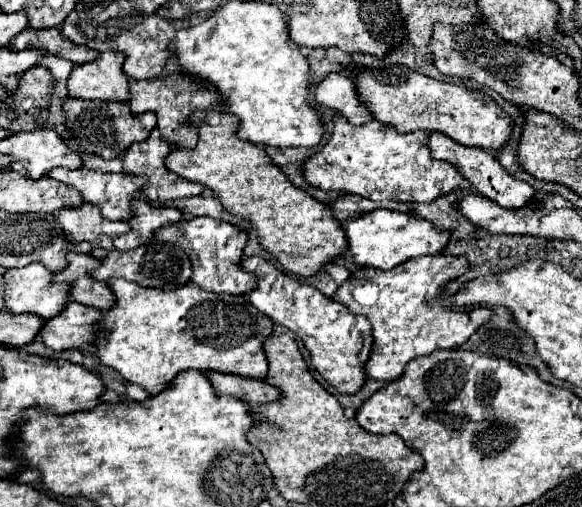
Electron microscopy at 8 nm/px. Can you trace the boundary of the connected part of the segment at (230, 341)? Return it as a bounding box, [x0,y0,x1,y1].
[92,278,272,396]

